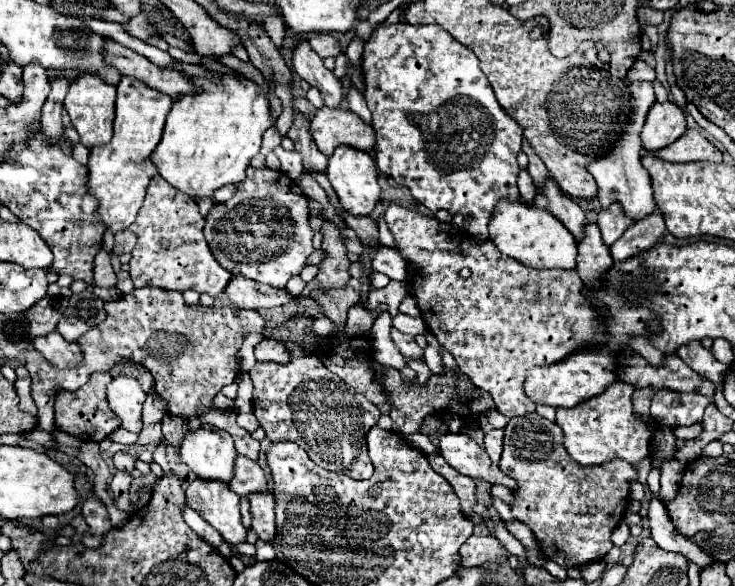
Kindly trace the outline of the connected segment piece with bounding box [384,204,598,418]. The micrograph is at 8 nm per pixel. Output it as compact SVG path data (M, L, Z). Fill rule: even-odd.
M390 204L384 220L394 236L396 252L408 260L410 294L416 298L428 330L454 356L458 368L470 376L474 386L486 390L494 398L500 414L514 418L534 412L536 404L524 392L526 370L558 362L566 358L566 354L586 346L586 342L594 342L598 336L598 330L594 330L594 310L590 310L590 302L582 298L584 282L578 272L528 268L516 258L504 256L490 240L484 240L484 244L456 244L456 228L452 224L408 210L400 204ZM462 268L470 268L470 278L460 276Z

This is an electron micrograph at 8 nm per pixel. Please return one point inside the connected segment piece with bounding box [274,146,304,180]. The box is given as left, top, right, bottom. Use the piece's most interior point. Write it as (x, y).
(291, 161)

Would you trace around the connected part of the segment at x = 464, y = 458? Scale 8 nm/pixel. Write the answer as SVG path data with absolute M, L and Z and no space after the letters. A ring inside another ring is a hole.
M444 434L440 436L438 448L444 460L460 474L470 478L482 478L490 484L502 484L510 490L516 490L516 480L504 474L498 464L490 462L486 450L480 448L466 434Z

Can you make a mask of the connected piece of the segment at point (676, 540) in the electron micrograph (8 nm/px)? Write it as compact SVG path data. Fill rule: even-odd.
M652 498L649 504L648 520L650 520L650 530L652 530L652 538L658 546L662 546L664 550L670 550L670 552L680 552L686 556L688 562L694 562L698 568L706 568L706 566L712 566L716 562L716 558L708 552L704 552L692 538L686 538L682 536L670 516L668 516L668 510L666 506L658 500L658 498Z

